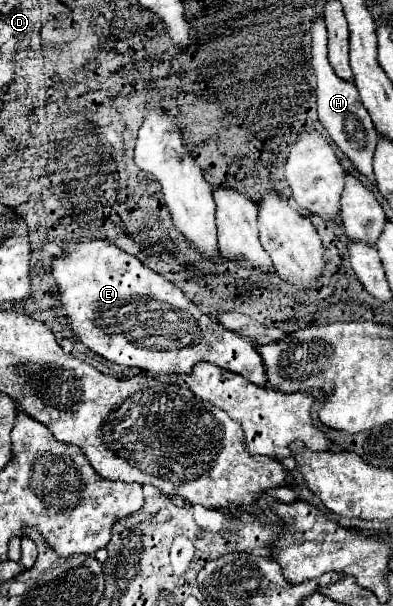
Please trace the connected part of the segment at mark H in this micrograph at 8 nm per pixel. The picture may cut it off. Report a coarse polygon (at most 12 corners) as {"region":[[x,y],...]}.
{"region":[[323,16],[311,20],[319,120],[375,182],[375,132],[355,84],[327,60]]}

